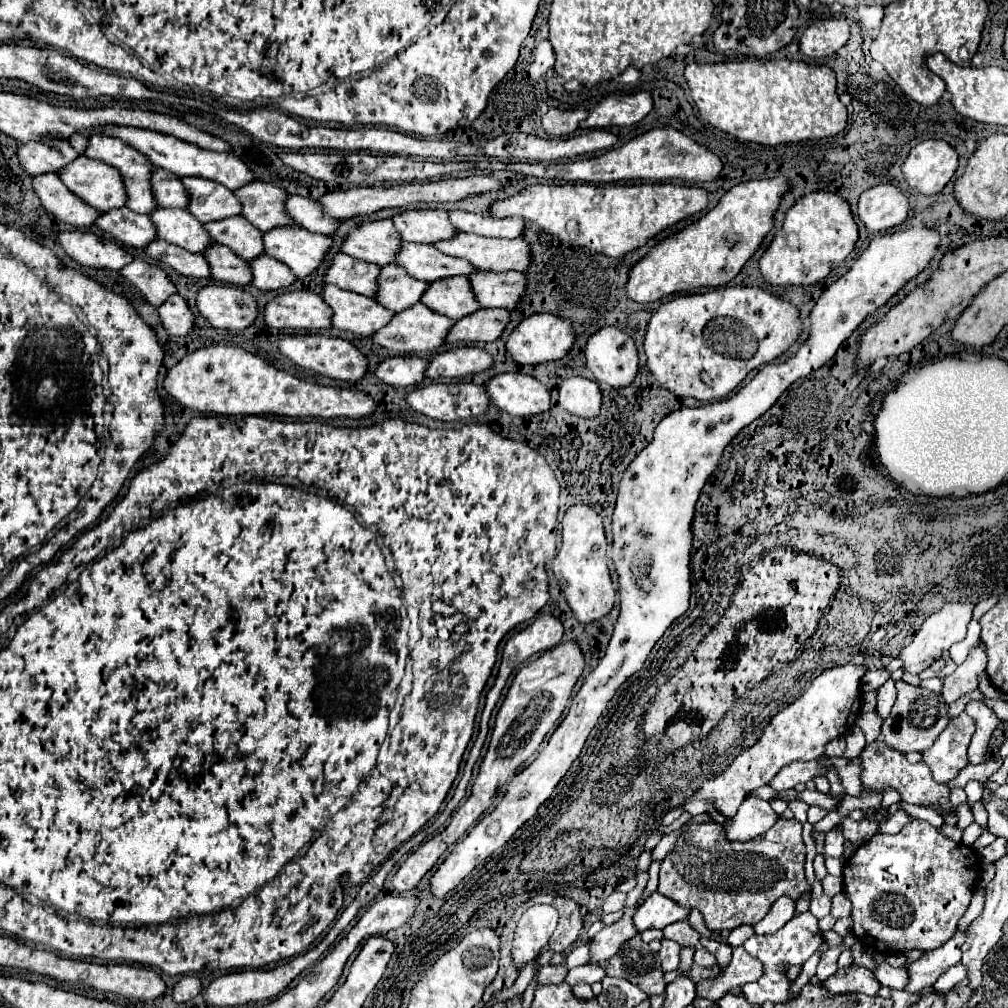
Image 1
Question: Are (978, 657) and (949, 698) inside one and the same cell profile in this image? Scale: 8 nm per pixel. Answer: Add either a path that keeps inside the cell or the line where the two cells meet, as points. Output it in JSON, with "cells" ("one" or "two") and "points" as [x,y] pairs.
{"cells":"one","points":[[964,679]]}

